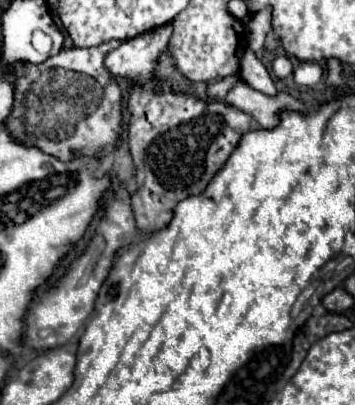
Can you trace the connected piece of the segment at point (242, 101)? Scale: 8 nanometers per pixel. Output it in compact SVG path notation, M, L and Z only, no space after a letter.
M238 80L238 84L229 91L225 100L229 105L250 114L260 128L276 126L276 122L278 122L276 110L284 110L284 106L302 104L302 102L294 100L290 94L284 94L284 92L276 94L274 98L266 96L266 94L250 88L242 80Z

